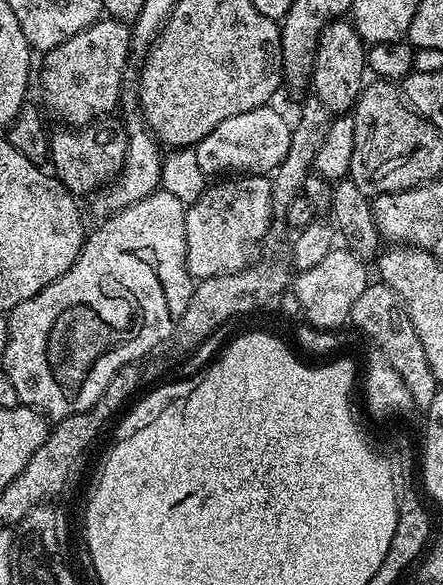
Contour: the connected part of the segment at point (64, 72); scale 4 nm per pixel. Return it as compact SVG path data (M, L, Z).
M99 18L94 24L90 25L89 28L86 28L80 34L76 34L72 38L68 38L60 46L51 48L49 52L45 53L44 59L46 60L42 64L42 96L46 99L45 107L55 112L60 119L63 120L63 125L66 126L85 126L95 118L105 117L107 114L113 113L110 112L118 104L118 95L122 92L122 75L126 72L126 59L130 56L130 48L132 49L132 28L129 23L122 23L118 20L109 19L109 18Z

